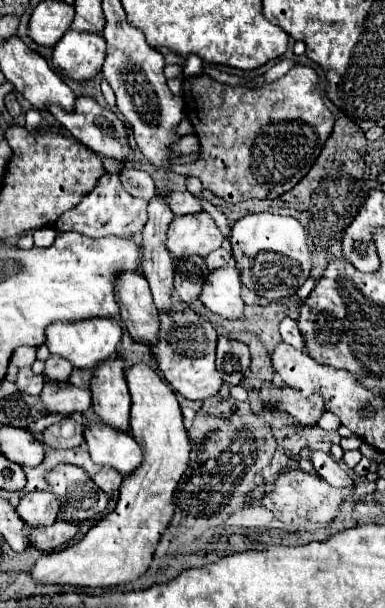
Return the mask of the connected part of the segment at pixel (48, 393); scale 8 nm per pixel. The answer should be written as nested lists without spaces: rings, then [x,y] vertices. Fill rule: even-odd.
[[[44,384],[42,402],[50,414],[76,414],[86,412],[90,408],[90,390],[78,386],[58,386],[58,384]]]

